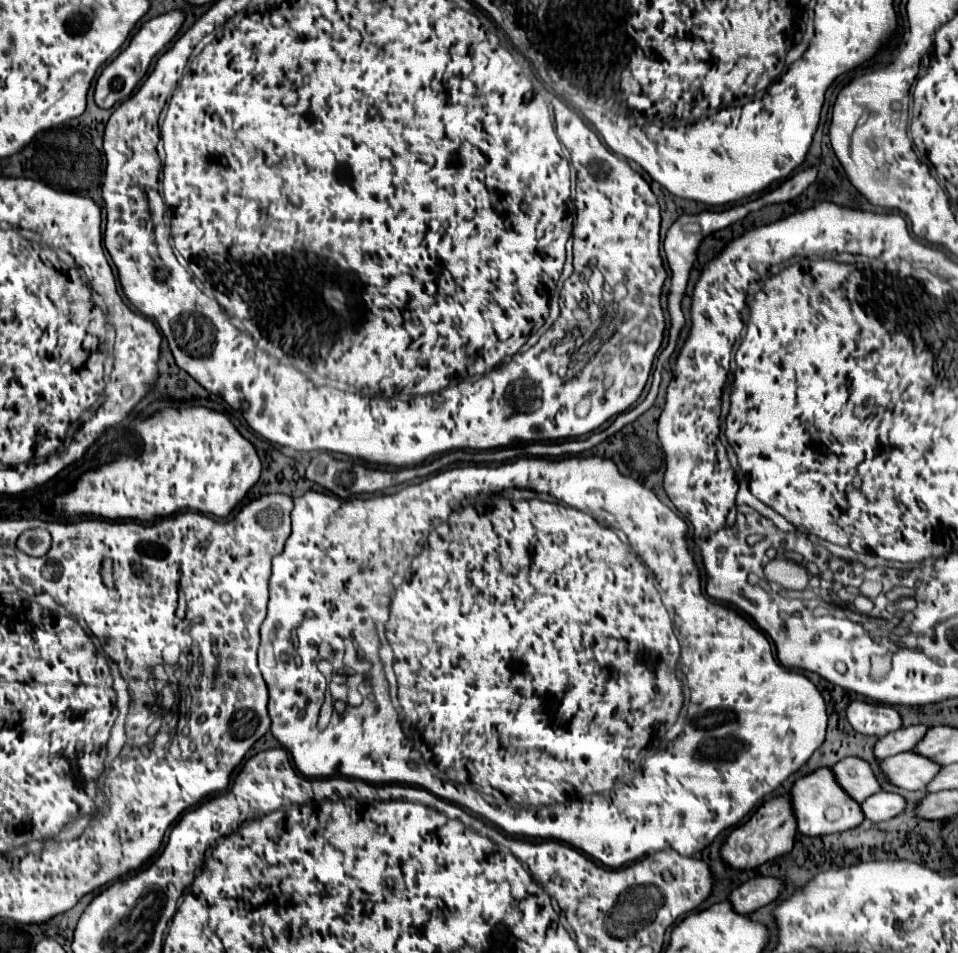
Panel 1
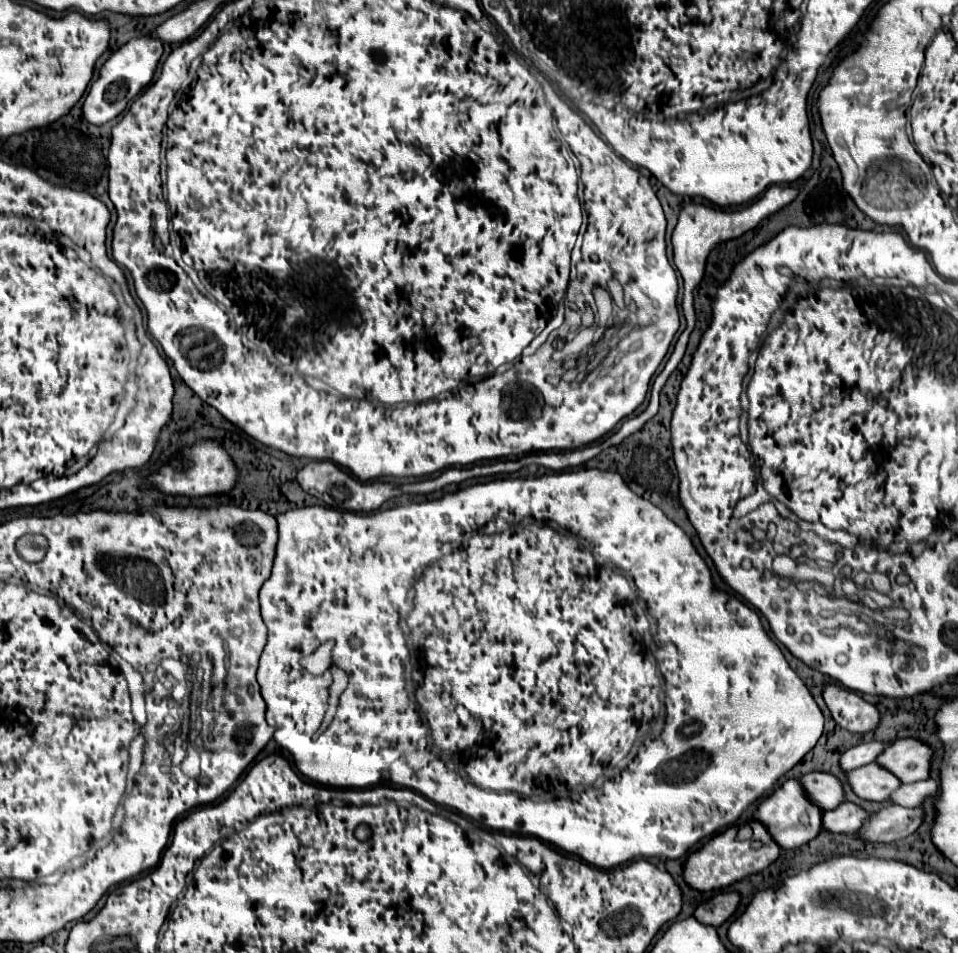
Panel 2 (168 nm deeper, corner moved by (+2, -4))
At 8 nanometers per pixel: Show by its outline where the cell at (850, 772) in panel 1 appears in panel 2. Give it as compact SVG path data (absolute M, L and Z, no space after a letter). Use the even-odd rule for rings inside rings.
M811 772L799 778L805 796L821 810L833 810L843 802L841 782L825 772Z

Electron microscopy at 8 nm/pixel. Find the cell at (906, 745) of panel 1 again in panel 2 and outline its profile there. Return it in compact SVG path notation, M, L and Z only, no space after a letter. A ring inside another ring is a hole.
M863 742L863 744L857 744L853 748L849 748L847 752L841 754L839 758L839 766L843 772L849 772L849 770L855 770L855 768L861 768L865 764L871 764L881 748L885 748L887 742Z

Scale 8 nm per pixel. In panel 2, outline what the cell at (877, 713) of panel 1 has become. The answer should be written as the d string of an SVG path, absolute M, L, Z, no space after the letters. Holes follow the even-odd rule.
M825 684L823 686L823 700L833 716L833 720L855 734L865 734L879 724L879 712L875 706L865 702L853 690Z

